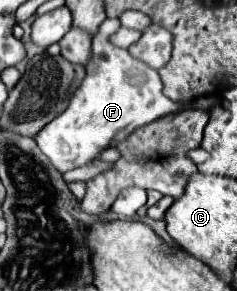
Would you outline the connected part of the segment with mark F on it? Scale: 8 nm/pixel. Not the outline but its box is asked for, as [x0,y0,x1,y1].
[36,24,190,172]

